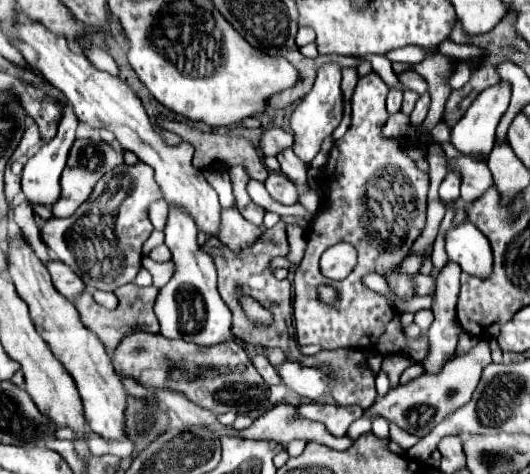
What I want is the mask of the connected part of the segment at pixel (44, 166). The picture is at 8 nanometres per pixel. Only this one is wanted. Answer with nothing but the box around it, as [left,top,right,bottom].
[22,103,78,207]

